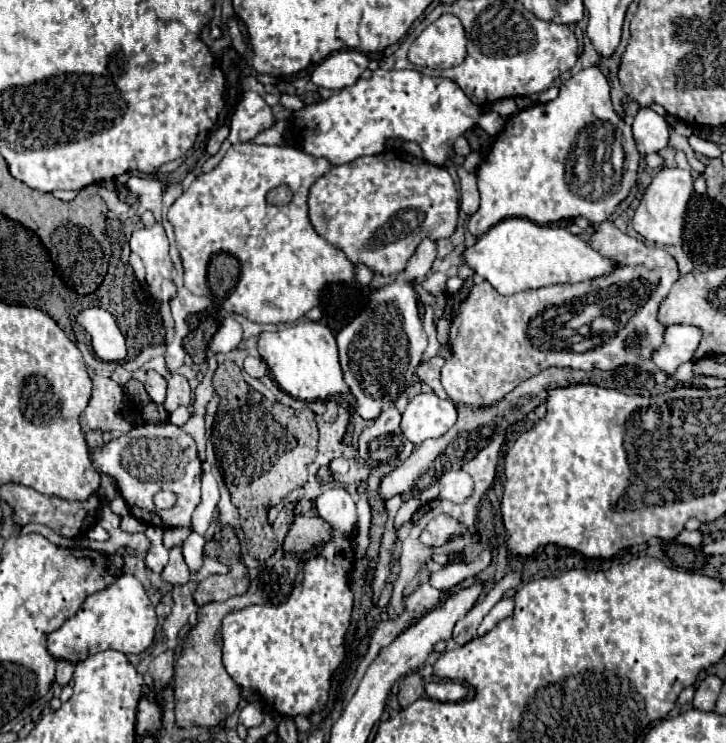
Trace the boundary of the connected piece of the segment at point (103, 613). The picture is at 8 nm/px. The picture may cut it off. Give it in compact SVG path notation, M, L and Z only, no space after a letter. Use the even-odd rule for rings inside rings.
M121 575L107 589L89 595L71 619L67 619L57 631L49 633L49 653L55 659L71 663L79 663L87 659L87 655L107 649L115 649L125 655L143 653L153 643L155 627L157 615L143 585L133 575Z

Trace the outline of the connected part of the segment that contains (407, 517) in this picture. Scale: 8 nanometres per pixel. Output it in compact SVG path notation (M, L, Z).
M411 497L411 499L403 501L403 505L401 505L401 509L397 511L397 517L395 517L395 527L401 527L403 523L411 521L413 513L415 513L421 505L423 505L423 503L421 503L417 497Z

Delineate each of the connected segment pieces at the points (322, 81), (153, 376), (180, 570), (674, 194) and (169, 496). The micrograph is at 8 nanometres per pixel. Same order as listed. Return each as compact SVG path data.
M339 51L329 55L323 63L311 73L311 81L325 89L343 89L353 85L361 73L367 69L369 59L359 51Z
M155 371L147 373L147 385L145 385L145 389L147 389L149 397L153 399L153 403L161 405L165 401L165 387L167 387L167 383L165 383L165 379L159 373L155 373Z
M171 563L169 567L163 569L161 579L163 579L165 583L171 583L171 585L185 585L185 583L189 581L189 575L191 575L191 571L187 569L187 565L183 567L183 563L181 563L181 565L177 567L175 563Z
M663 167L653 177L651 185L645 189L645 193L641 197L641 203L633 217L633 229L655 245L661 245L661 247L679 245L681 235L683 235L683 217L685 217L685 209L687 209L687 201L689 201L691 193L693 193L693 179L691 179L689 171L683 171L677 167L673 167L673 169Z
M160 491L154 498L154 505L157 509L167 509L176 504L176 495L169 491Z

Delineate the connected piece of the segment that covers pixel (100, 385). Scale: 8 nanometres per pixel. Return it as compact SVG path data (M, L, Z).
M95 375L93 377L93 397L89 407L81 415L81 429L101 429L101 431L131 431L133 427L121 415L127 411L127 401L123 387L113 379Z

